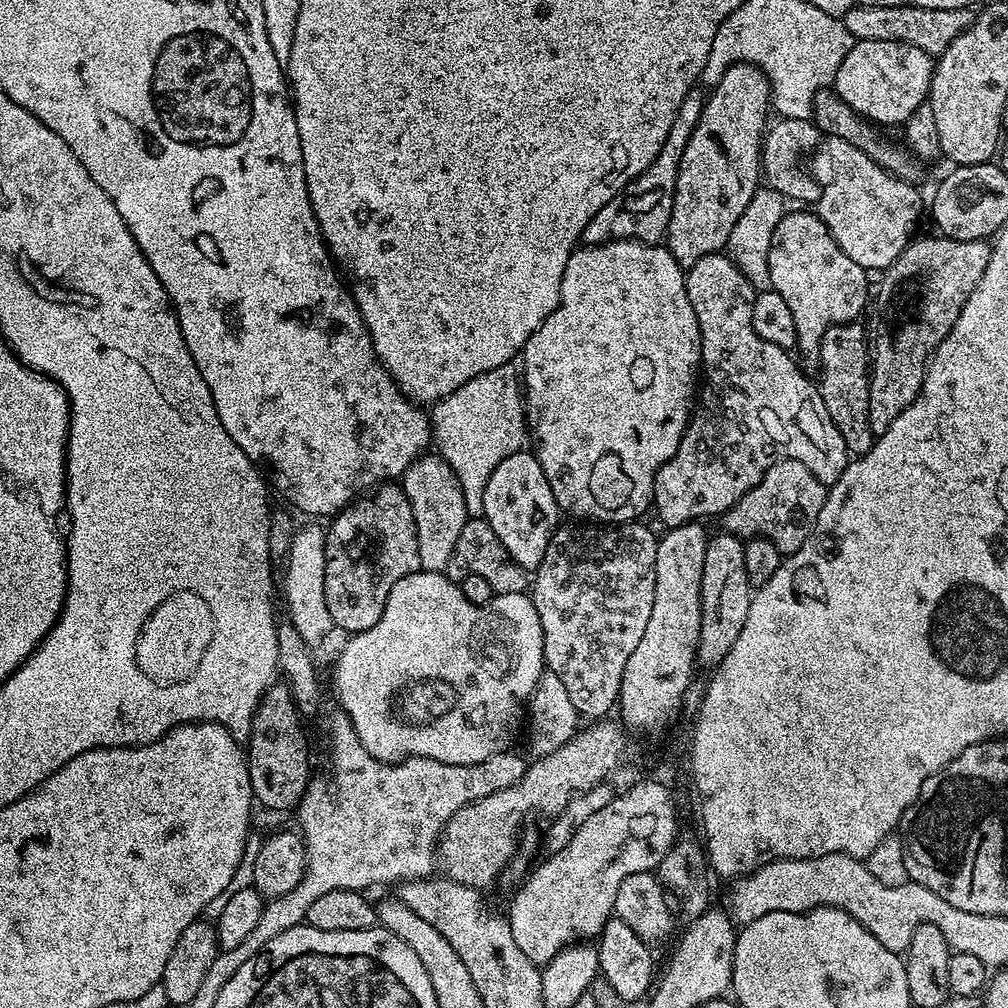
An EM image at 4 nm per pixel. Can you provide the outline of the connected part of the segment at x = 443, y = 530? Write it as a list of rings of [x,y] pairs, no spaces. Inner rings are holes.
[[[425,454],[419,456],[404,472],[402,487],[410,506],[414,510],[414,526],[418,530],[418,558],[420,567],[425,572],[444,572],[448,563],[453,563],[458,534],[462,534],[462,526],[470,518],[470,509],[466,506],[466,498],[462,498],[462,486],[450,470],[450,462],[446,462],[439,454]]]

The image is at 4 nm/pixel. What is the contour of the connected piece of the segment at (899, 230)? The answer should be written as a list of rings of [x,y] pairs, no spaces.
[[[827,137],[822,144],[822,152],[828,155],[828,164],[832,167],[832,177],[820,190],[820,198],[815,201],[814,208],[823,224],[830,230],[834,242],[858,266],[865,270],[883,270],[890,267],[902,254],[906,245],[914,239],[912,231],[920,220],[920,196],[916,193],[917,185],[907,180],[899,180],[890,174],[878,162],[874,162],[858,150],[858,146],[850,146],[850,142],[842,142],[842,138]]]

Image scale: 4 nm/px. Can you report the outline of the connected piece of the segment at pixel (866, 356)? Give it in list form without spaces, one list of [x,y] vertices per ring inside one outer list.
[[[863,323],[835,324],[820,339],[820,380],[818,387],[830,422],[838,426],[842,442],[846,442],[853,457],[865,456],[872,449],[874,439],[870,430],[870,336],[864,333]]]

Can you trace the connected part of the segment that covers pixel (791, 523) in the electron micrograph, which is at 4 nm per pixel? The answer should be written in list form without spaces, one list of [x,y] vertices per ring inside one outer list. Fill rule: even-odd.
[[[783,460],[762,473],[734,507],[724,513],[722,528],[741,538],[761,536],[778,546],[781,557],[792,556],[802,542],[810,538],[812,527],[818,522],[818,514],[822,514],[827,497],[826,485],[818,482],[818,478],[814,478],[814,474],[810,474],[802,462]]]

